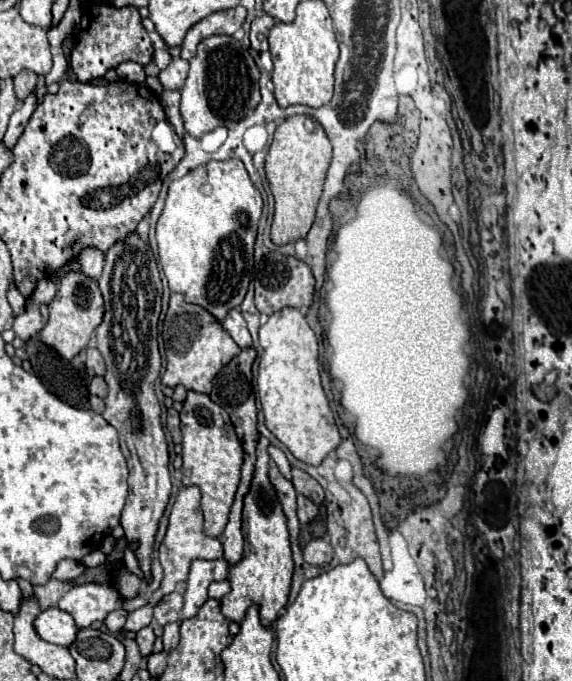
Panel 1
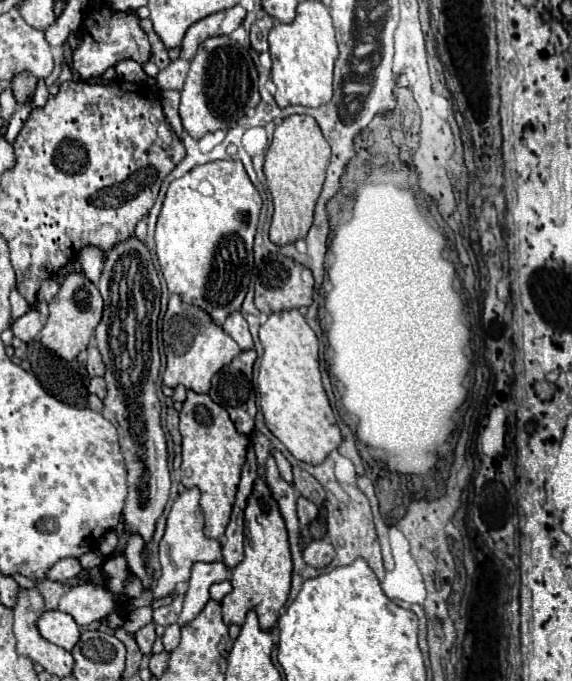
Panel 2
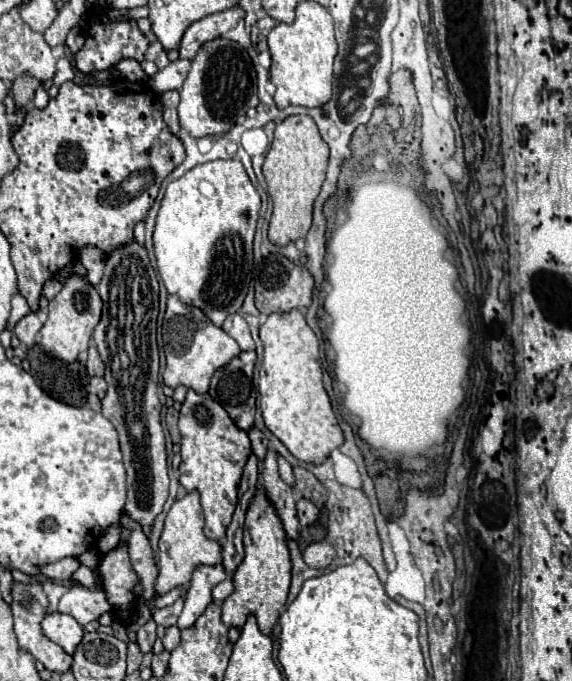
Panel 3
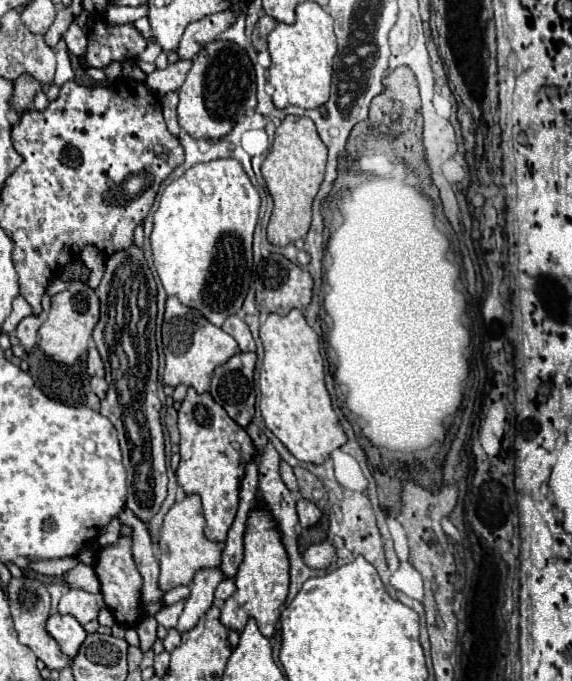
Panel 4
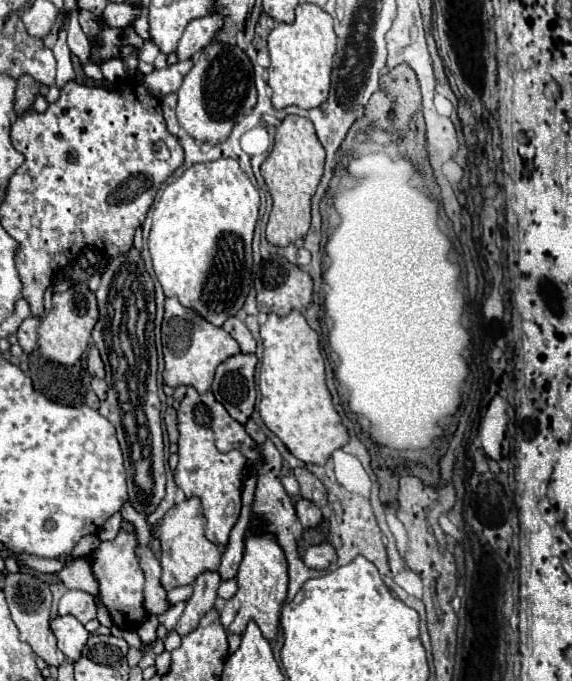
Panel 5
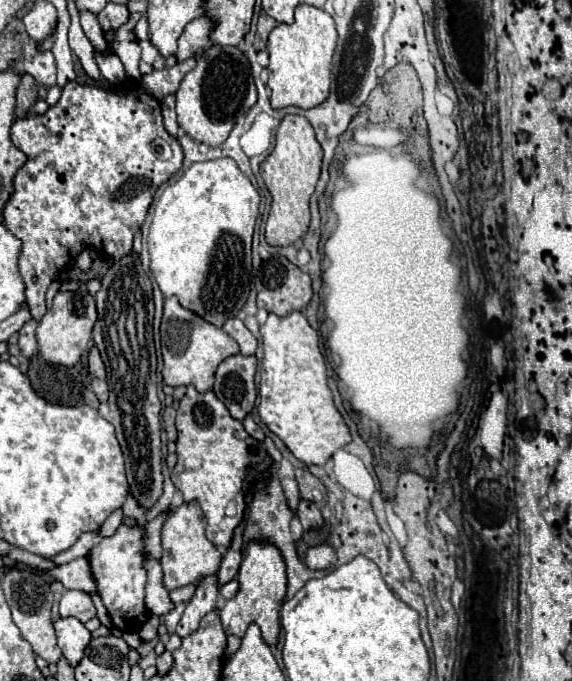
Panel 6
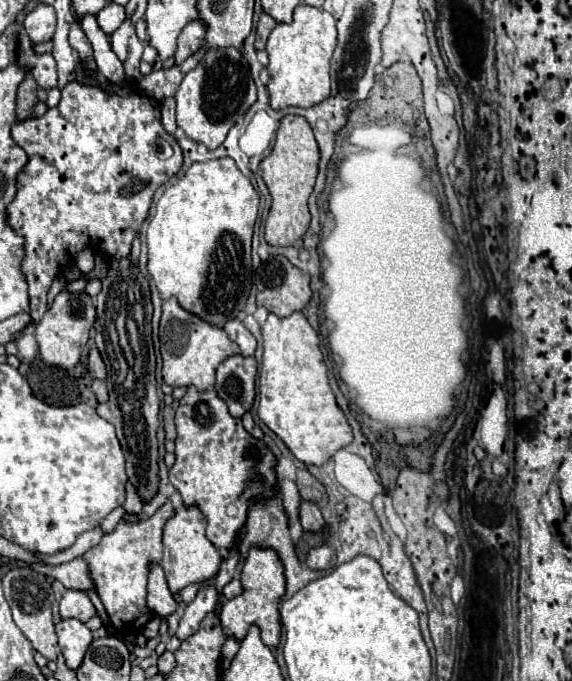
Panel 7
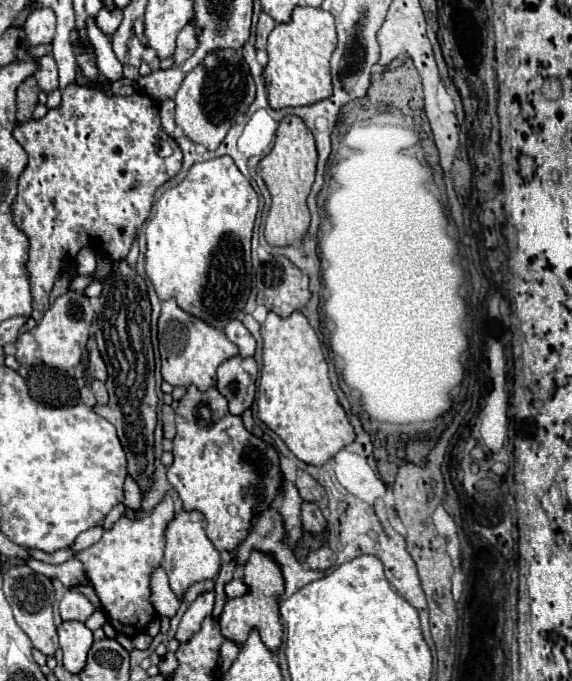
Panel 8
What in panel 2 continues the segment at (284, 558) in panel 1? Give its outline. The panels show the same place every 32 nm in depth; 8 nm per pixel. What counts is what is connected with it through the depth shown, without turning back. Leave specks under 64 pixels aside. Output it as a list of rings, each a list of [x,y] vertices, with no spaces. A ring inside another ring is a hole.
[[[254,430],[250,438],[252,438],[252,446],[254,446],[254,452],[258,458],[258,480],[256,480],[256,488],[254,488],[252,496],[248,498],[248,506],[244,512],[244,552],[246,552],[246,556],[236,568],[232,568],[234,590],[222,600],[222,618],[226,624],[242,626],[246,620],[246,612],[256,610],[260,628],[264,632],[268,632],[276,624],[276,620],[288,600],[292,558],[290,558],[288,534],[286,534],[284,520],[280,516],[278,504],[272,498],[268,484],[264,482],[264,464],[270,454],[270,442],[258,430]]]

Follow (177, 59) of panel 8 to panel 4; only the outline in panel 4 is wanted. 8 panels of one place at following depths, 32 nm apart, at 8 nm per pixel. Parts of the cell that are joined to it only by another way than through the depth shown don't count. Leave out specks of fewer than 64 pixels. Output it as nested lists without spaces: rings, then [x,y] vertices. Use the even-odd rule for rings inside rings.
[[[218,12],[218,14],[210,14],[206,18],[202,18],[202,20],[190,22],[188,28],[184,30],[184,36],[178,46],[180,60],[194,58],[208,42],[216,40],[218,34],[228,30],[234,24],[234,20],[236,20],[234,12]]]

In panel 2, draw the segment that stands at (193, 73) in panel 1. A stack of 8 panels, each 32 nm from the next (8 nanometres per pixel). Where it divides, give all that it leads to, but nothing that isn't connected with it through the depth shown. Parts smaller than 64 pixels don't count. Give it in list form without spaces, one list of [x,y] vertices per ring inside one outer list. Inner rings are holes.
[[[228,36],[208,38],[204,44],[200,44],[198,54],[190,62],[190,72],[180,94],[182,126],[192,138],[202,138],[204,134],[216,130],[228,130],[238,118],[246,116],[258,106],[258,72],[248,50],[238,42],[230,40]]]

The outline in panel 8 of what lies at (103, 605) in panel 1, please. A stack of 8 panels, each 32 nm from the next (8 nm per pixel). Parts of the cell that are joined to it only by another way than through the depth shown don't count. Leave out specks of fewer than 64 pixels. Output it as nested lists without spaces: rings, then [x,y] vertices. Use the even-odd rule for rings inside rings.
[[[68,590],[66,596],[60,602],[60,616],[62,616],[62,620],[86,622],[92,612],[94,612],[94,606],[90,604],[90,600],[84,594],[74,592],[74,590]]]

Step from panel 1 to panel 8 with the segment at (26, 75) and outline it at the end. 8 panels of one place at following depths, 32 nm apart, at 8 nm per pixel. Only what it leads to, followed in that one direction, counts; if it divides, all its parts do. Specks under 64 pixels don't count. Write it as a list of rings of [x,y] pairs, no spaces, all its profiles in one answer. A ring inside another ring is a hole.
[[[28,78],[18,86],[18,112],[16,112],[18,122],[32,120],[32,112],[38,104],[38,92],[40,88],[34,78]]]

